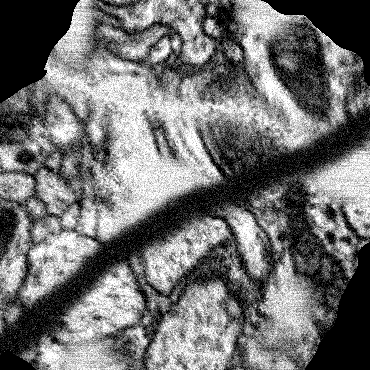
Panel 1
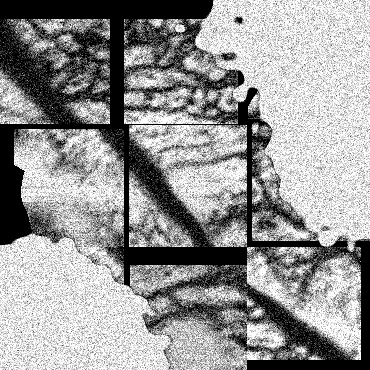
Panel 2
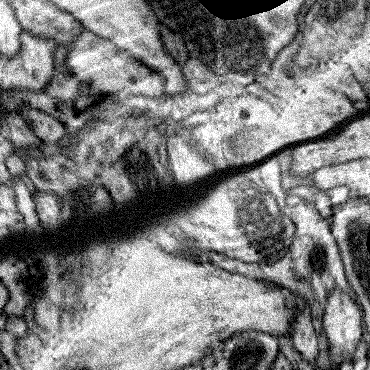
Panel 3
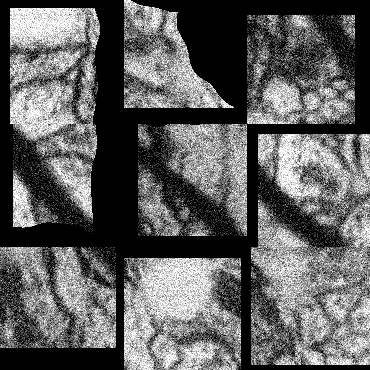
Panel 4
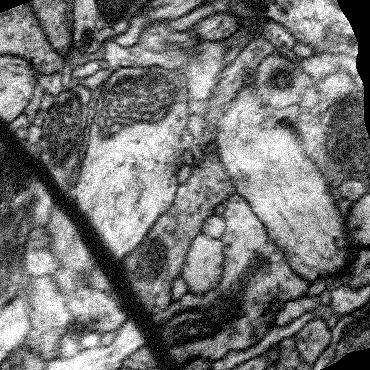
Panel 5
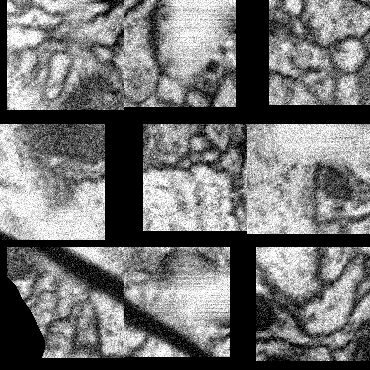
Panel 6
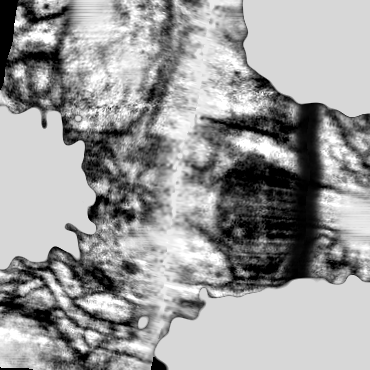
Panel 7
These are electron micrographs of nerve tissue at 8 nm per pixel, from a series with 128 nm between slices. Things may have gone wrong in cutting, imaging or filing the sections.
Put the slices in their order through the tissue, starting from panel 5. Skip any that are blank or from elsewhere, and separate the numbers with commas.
5, 3, 6, 7, 1, 4, 2

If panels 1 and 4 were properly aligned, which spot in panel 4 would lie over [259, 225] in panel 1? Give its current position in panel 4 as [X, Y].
[49, 267]

